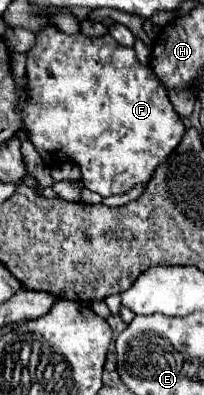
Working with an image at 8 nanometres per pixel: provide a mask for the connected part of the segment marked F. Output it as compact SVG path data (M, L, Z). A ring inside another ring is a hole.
M46 25L44 29L40 29L36 33L36 43L34 47L28 51L26 55L26 89L18 89L16 87L16 93L18 93L18 111L20 111L20 117L22 117L22 123L24 123L24 129L28 133L28 139L32 141L32 145L36 147L38 155L42 157L44 163L50 163L52 161L74 161L80 171L82 171L82 183L86 189L94 191L94 193L100 193L102 197L110 197L110 195L122 195L126 191L130 191L134 185L138 183L148 183L152 173L156 171L156 167L168 159L168 155L172 153L172 149L176 149L186 133L186 127L180 119L180 115L174 111L170 99L168 99L168 91L166 87L160 83L160 79L156 77L156 73L152 71L152 67L148 65L142 65L138 59L136 59L136 53L132 47L124 47L120 45L118 41L114 41L112 35L104 35L104 37L86 37L82 33L76 33L76 35L66 35L62 33L58 27L54 25Z

